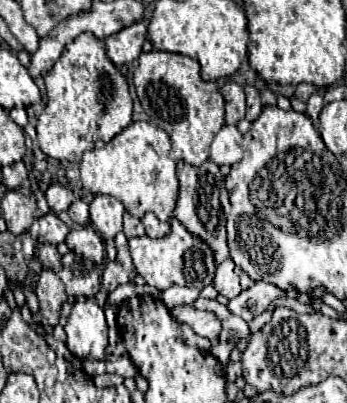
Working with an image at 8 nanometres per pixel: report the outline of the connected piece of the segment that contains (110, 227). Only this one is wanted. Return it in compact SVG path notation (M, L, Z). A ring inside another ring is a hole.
M97 195L89 205L91 221L103 239L113 239L123 229L125 207L111 195Z

